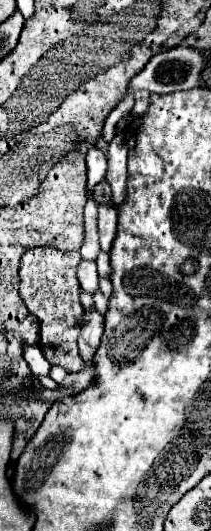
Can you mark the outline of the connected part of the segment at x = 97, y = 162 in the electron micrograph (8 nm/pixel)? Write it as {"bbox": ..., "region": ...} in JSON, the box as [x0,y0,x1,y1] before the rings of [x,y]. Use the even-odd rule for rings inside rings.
{"bbox":[87,148,107,194],"region":[[[91,148],[87,152],[87,194],[105,178],[107,172],[107,158],[99,148]]]}

